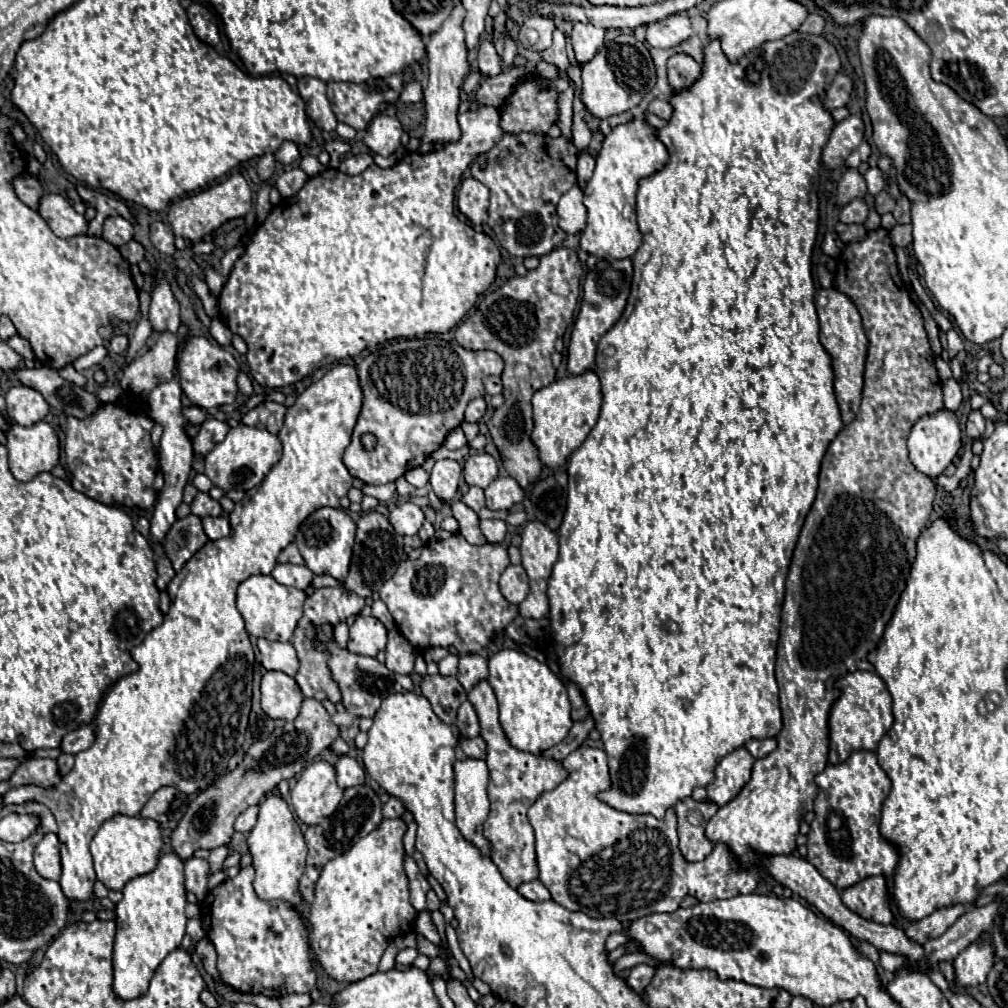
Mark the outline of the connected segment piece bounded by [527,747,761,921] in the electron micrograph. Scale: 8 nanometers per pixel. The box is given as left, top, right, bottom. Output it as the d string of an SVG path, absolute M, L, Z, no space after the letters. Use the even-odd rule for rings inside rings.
M579 747L563 759L563 765L569 771L569 779L565 779L557 789L543 793L531 805L527 817L535 829L539 881L549 889L551 899L565 909L583 911L591 917L635 921L651 913L673 913L687 895L697 901L715 901L757 891L761 871L757 867L743 867L739 857L725 843L719 843L703 861L687 861L679 849L675 809L669 809L665 819L655 819L653 815L623 813L601 801L597 793L611 789L607 753L603 749Z

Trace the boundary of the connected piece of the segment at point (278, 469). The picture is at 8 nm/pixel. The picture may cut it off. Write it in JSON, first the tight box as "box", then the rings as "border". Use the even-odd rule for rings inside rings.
{"box":[5,365,361,901],"border":[[[337,365],[333,367],[331,371],[327,371],[317,383],[313,383],[311,387],[307,387],[295,401],[293,407],[287,409],[287,415],[285,415],[285,421],[283,421],[283,427],[279,431],[279,439],[283,441],[283,457],[281,461],[267,473],[267,477],[255,487],[255,489],[249,489],[245,493],[245,497],[241,499],[241,507],[239,503],[235,503],[235,509],[231,511],[229,515],[229,521],[231,521],[231,533],[229,537],[221,539],[221,541],[207,541],[205,547],[201,547],[185,565],[183,569],[171,579],[171,583],[167,585],[167,593],[171,597],[171,609],[169,613],[165,615],[163,623],[153,629],[141,645],[133,647],[131,649],[131,657],[139,663],[139,669],[135,673],[135,677],[123,677],[119,679],[111,691],[105,695],[99,711],[97,711],[97,717],[95,717],[95,723],[97,723],[97,739],[95,743],[77,753],[75,755],[75,767],[61,779],[59,785],[55,787],[49,787],[49,789],[41,789],[41,787],[35,787],[35,785],[25,785],[25,787],[17,787],[17,789],[11,789],[7,795],[5,795],[5,805],[9,803],[25,803],[29,799],[33,801],[39,801],[39,803],[45,803],[51,813],[55,815],[57,819],[57,825],[59,825],[59,841],[61,841],[61,867],[63,867],[63,873],[61,873],[61,879],[59,879],[59,885],[61,885],[61,891],[63,895],[69,899],[69,901],[87,901],[91,899],[93,895],[93,887],[95,887],[95,871],[93,871],[93,859],[91,859],[91,853],[89,853],[89,843],[93,839],[93,835],[97,833],[97,829],[111,817],[115,815],[127,815],[127,817],[135,817],[139,815],[139,811],[143,809],[143,805],[149,801],[149,797],[161,789],[161,787],[177,787],[181,789],[183,793],[191,795],[195,791],[201,791],[205,789],[207,785],[211,785],[215,781],[215,777],[219,777],[225,769],[227,769],[227,763],[229,763],[229,757],[237,751],[237,747],[243,745],[243,735],[245,735],[245,729],[247,729],[247,721],[249,721],[249,711],[251,711],[251,679],[253,679],[253,663],[255,663],[255,655],[253,655],[253,645],[249,641],[249,635],[245,631],[245,623],[243,623],[243,617],[241,613],[237,611],[235,607],[235,591],[239,587],[241,581],[245,581],[247,577],[251,575],[269,575],[273,571],[273,567],[277,565],[277,555],[281,553],[281,549],[285,549],[293,539],[295,539],[295,533],[299,529],[299,523],[309,515],[313,513],[315,509],[319,507],[339,507],[339,499],[343,495],[347,495],[351,483],[353,483],[353,477],[349,475],[347,467],[343,465],[343,451],[345,447],[349,445],[351,441],[351,431],[355,427],[355,421],[357,421],[357,415],[361,411],[361,387],[359,387],[359,377],[357,377],[357,371],[355,367],[351,365]]]}

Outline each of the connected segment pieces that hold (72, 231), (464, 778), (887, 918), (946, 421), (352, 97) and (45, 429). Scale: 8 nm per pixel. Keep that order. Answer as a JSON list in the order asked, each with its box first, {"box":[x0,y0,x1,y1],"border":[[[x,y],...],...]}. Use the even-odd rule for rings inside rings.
[{"box":[37,195,87,239],"border":[[[45,195],[37,211],[49,223],[51,231],[61,239],[87,233],[87,221],[83,215],[79,215],[61,195]]]},{"box":[455,757,489,855],"border":[[[465,757],[463,761],[455,761],[455,817],[457,827],[461,835],[471,841],[475,847],[481,849],[481,853],[489,855],[489,841],[483,837],[483,821],[489,815],[489,799],[487,799],[487,781],[489,781],[489,769],[483,759],[471,759]]]},{"box":[841,877,895,925],"border":[[[867,877],[841,893],[843,903],[863,919],[891,925],[895,921],[885,877]]]},{"box":[909,409,961,477],"border":[[[939,409],[931,415],[923,415],[911,429],[909,435],[909,459],[911,463],[925,475],[929,477],[939,477],[945,467],[953,461],[953,457],[957,455],[959,447],[961,447],[961,427],[959,427],[959,419],[953,411],[949,409]]]},{"box":[327,75,403,129],"border":[[[391,75],[387,79],[371,79],[365,83],[327,83],[327,97],[331,101],[333,113],[337,115],[337,119],[341,123],[351,125],[353,129],[365,129],[369,125],[369,121],[383,111],[391,111],[395,101],[399,99],[399,93],[403,89],[403,79],[401,75]]]},{"box":[7,421,59,481],"border":[[[45,421],[31,427],[13,423],[7,433],[7,449],[9,469],[19,481],[31,481],[59,463],[59,439],[55,429]]]}]

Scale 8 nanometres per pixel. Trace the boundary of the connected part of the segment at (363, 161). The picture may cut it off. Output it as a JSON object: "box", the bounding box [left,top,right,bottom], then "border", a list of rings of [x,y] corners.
{"box":[339,153,373,175],"border":[[[359,153],[359,155],[349,155],[341,161],[339,169],[347,175],[357,175],[361,171],[365,171],[369,165],[373,163],[373,157],[369,153]]]}

